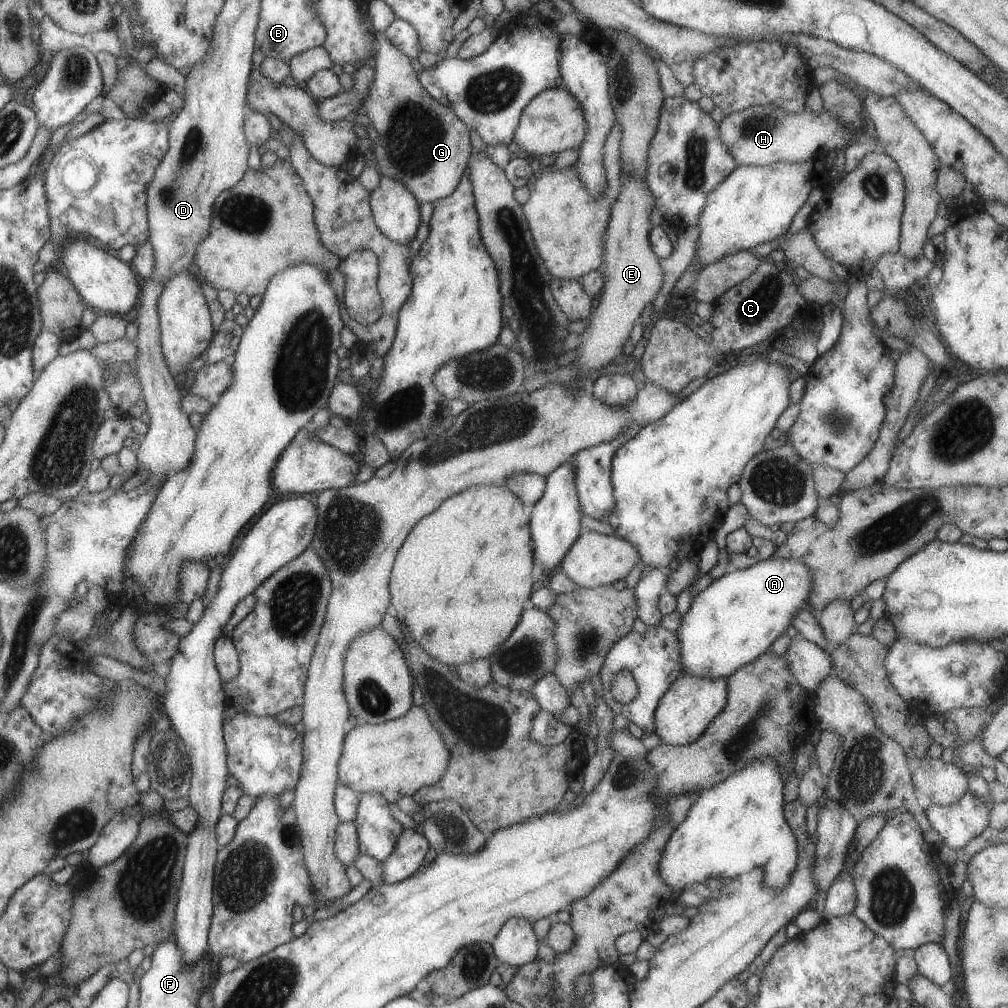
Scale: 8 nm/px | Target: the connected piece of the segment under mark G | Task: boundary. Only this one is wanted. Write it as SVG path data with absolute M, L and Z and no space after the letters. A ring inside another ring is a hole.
M375 31L374 34L377 42L375 79L362 104L362 112L370 118L371 126L380 134L378 138L375 138L376 140L372 141L378 172L402 181L420 204L447 197L458 186L471 160L474 151L470 143L471 128L465 125L451 108L440 104L426 92L410 63L409 56L396 48L396 45L386 38L384 32Z

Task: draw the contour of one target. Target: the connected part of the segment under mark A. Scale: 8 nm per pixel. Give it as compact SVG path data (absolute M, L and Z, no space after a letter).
M769 557L747 569L738 569L710 583L708 588L695 594L691 607L682 615L680 626L675 630L679 649L682 674L705 679L726 679L740 667L750 664L768 648L791 625L794 613L808 608L813 580L810 568L794 559Z

